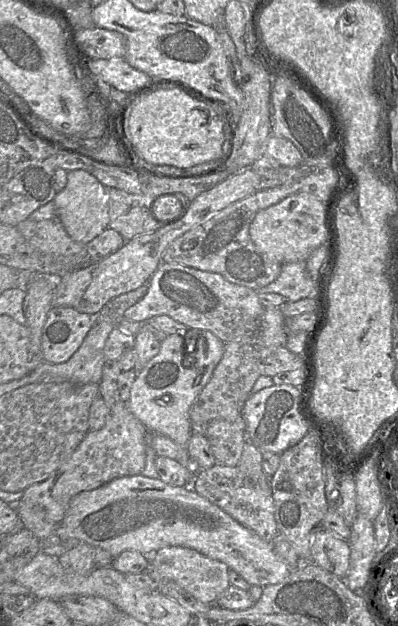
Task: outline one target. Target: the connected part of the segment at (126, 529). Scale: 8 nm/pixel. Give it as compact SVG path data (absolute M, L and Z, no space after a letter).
M140 474L115 478L93 490L78 493L71 499L60 523L79 541L100 547L114 558L124 551L137 551L145 555L154 554L169 546L186 547L223 562L251 586L261 587L277 584L293 571L292 567L274 553L272 541L261 539L218 506L195 492L192 487L172 486L159 478L149 478Z

